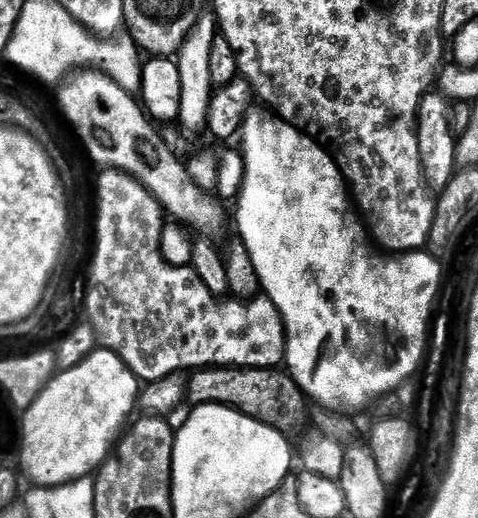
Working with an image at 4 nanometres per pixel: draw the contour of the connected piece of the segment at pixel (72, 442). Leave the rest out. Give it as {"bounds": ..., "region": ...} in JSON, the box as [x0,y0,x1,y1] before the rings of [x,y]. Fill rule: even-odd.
{"bounds":[23,349,139,488],"region":[[[95,349],[83,362],[76,364],[76,368],[55,373],[44,392],[40,392],[38,399],[28,408],[23,424],[27,436],[27,458],[30,458],[30,470],[34,471],[33,481],[39,487],[49,488],[93,475],[107,461],[120,431],[127,425],[126,417],[133,412],[134,406],[136,410],[139,402],[139,378],[126,367],[120,356],[108,349]]]}

